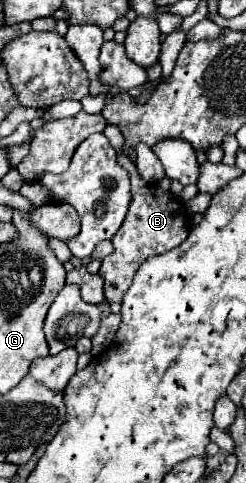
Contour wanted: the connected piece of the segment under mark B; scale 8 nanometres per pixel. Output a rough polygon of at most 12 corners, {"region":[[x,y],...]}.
{"region":[[131,172],[129,212],[103,258],[105,300],[123,300],[145,258],[189,234],[185,204]]}

